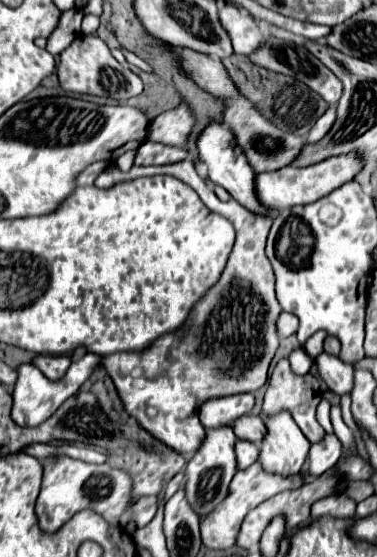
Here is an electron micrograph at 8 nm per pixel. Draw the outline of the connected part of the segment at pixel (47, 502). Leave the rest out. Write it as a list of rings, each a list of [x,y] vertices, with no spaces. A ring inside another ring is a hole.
[[[46,457],[44,459],[44,479],[38,495],[35,513],[40,519],[40,527],[48,533],[58,531],[74,513],[82,509],[94,509],[100,513],[106,521],[112,525],[124,527],[128,519],[134,519],[137,527],[144,527],[150,523],[156,515],[156,497],[140,497],[134,505],[130,505],[132,499],[132,481],[130,477],[110,467],[108,463],[96,465],[96,463],[84,463],[72,457]]]

